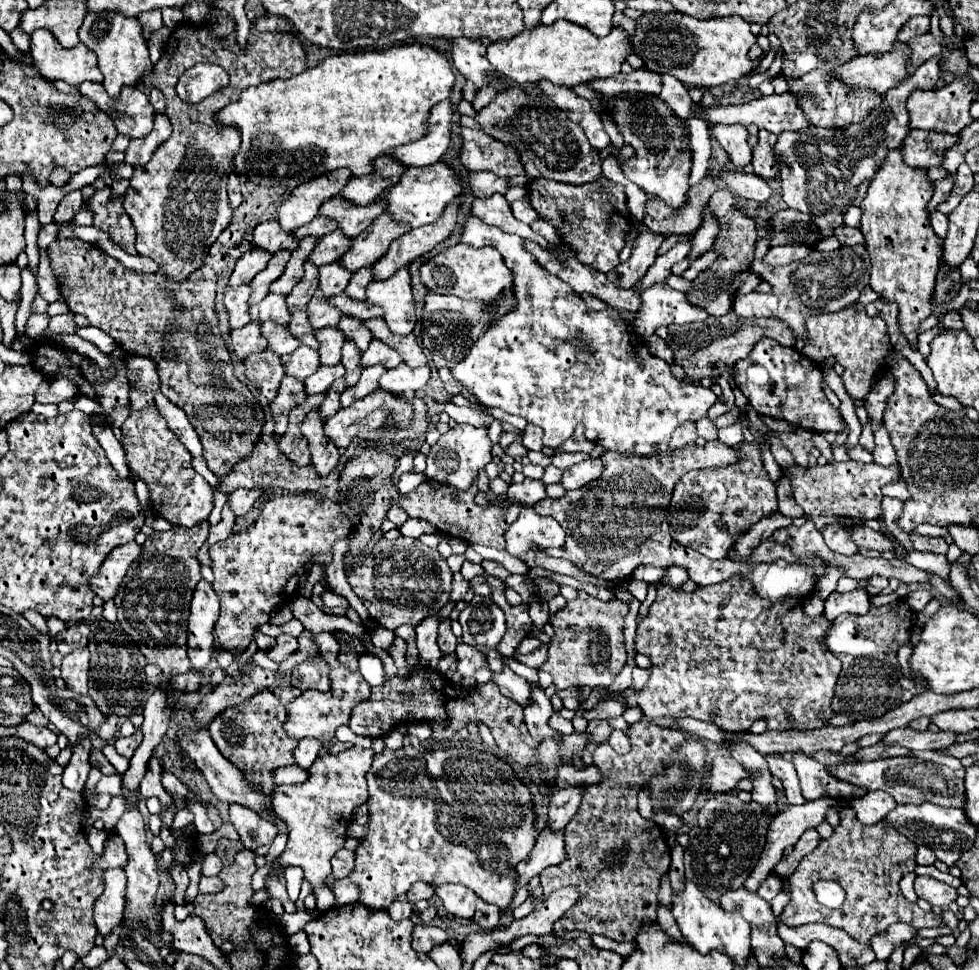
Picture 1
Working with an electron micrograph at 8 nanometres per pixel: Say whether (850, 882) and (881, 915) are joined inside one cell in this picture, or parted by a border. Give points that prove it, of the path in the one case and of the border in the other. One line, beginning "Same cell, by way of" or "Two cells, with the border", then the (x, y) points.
Same cell, by way of (871, 894)

